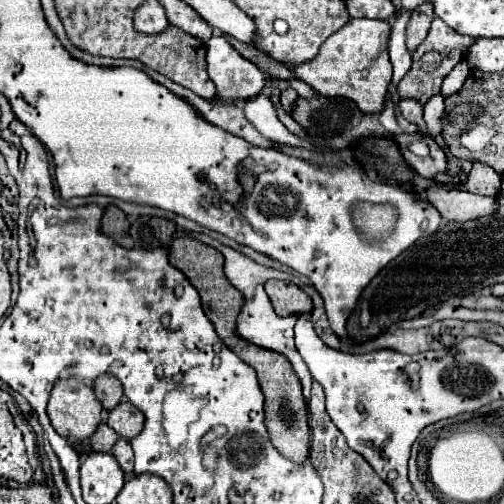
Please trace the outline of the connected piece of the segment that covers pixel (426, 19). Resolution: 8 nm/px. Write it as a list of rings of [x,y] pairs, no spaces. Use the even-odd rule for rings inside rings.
[[[431,1],[421,3],[419,7],[413,9],[409,25],[407,25],[407,49],[409,51],[415,51],[423,43],[423,39],[429,33],[433,17],[435,17],[435,13],[433,13],[433,3]]]

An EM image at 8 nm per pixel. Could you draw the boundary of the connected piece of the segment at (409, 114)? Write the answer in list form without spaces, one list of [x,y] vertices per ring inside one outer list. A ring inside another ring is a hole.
[[[401,99],[399,109],[403,117],[411,123],[415,123],[421,131],[425,131],[425,121],[423,121],[423,105],[417,99]]]

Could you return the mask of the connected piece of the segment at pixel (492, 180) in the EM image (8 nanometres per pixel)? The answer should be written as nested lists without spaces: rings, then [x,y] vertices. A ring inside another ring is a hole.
[[[473,165],[463,189],[475,195],[489,195],[495,197],[499,193],[501,187],[501,177],[497,177],[497,173],[493,169],[489,169],[487,165]]]

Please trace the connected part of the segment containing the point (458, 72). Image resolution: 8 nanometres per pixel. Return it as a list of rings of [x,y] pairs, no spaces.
[[[461,61],[461,65],[457,65],[457,67],[455,67],[447,77],[445,77],[443,87],[441,87],[443,97],[449,97],[449,95],[457,93],[457,91],[463,87],[467,75],[469,75],[469,67],[465,65],[465,61]]]

